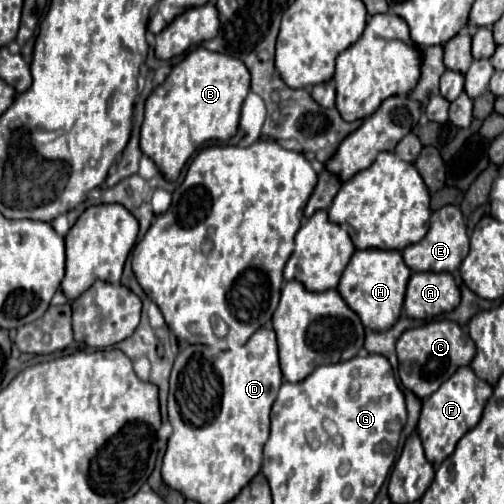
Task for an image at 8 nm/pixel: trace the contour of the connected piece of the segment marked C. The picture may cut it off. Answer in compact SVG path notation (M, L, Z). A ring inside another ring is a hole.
M432 320L418 328L410 328L396 342L400 382L418 398L428 398L444 380L448 380L448 376L452 376L458 368L468 366L474 352L476 348L472 338L452 320Z

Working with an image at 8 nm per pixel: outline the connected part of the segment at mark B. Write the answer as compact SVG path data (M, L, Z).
M194 48L146 100L140 132L142 152L156 162L168 180L176 180L188 158L208 140L228 140L238 132L240 108L250 92L250 72L240 58Z

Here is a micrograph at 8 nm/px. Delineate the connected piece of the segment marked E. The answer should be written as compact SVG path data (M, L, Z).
M448 204L432 212L428 234L420 242L406 246L402 250L402 256L412 272L454 272L464 260L464 256L468 254L468 242L470 238L468 238L466 222L464 222L460 208Z

